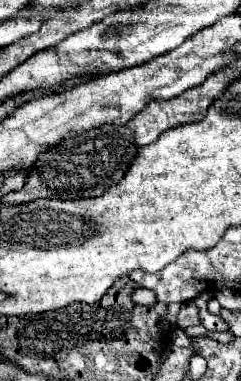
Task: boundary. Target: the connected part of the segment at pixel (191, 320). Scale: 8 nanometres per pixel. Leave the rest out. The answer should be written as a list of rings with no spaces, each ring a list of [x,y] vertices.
[[[189,301],[189,303],[181,305],[179,317],[177,317],[177,325],[179,325],[181,329],[185,329],[185,327],[191,327],[191,325],[199,325],[199,323],[201,323],[201,321],[199,321],[199,315],[197,315],[197,307],[195,307],[195,303]]]

